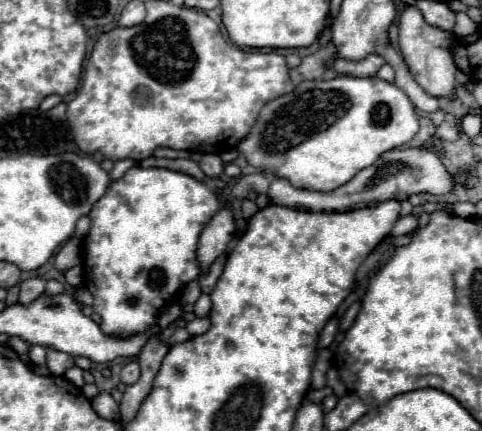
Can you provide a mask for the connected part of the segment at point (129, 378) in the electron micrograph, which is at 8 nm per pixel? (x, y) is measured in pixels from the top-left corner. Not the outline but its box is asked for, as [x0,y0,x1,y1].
[121,362,139,384]

